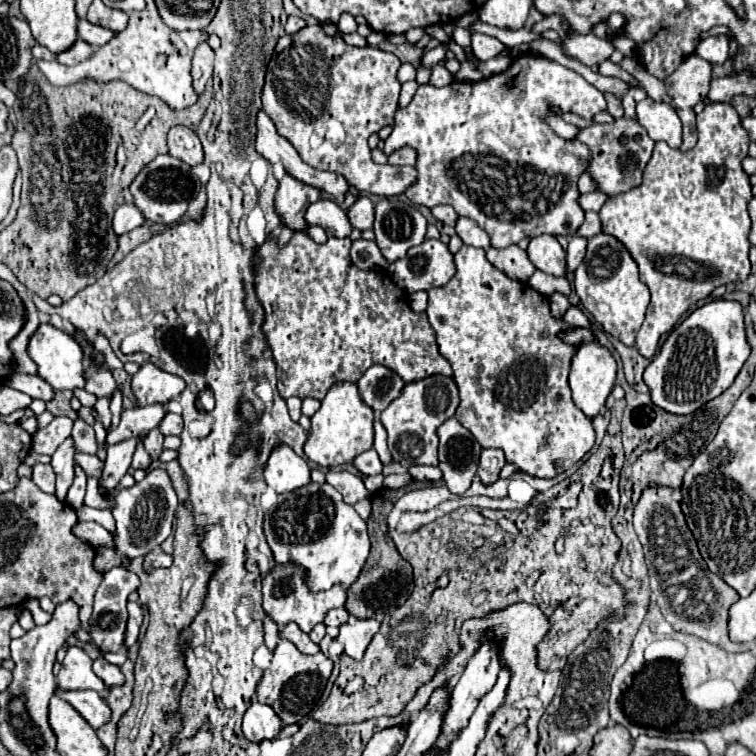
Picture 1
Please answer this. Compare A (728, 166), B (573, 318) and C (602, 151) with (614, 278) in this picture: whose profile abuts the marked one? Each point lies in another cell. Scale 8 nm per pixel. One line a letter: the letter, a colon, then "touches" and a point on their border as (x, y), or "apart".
A: touches (638, 277)
B: touches (587, 313)
C: apart

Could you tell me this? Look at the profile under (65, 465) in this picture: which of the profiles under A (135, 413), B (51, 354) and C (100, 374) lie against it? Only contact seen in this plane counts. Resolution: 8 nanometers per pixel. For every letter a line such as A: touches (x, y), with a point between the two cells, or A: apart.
A: apart
B: apart
C: apart

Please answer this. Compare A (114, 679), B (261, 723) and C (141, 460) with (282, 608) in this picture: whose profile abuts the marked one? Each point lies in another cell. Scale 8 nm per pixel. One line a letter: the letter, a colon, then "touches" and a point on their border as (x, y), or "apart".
A: apart
B: apart
C: apart

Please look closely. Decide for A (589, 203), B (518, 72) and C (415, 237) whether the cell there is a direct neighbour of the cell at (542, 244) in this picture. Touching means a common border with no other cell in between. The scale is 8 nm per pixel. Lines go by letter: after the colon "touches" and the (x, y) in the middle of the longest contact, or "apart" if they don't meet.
A: apart
B: touches (544, 234)
C: apart

